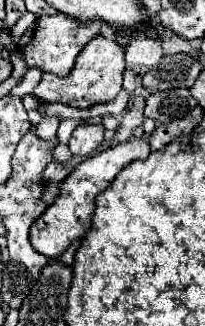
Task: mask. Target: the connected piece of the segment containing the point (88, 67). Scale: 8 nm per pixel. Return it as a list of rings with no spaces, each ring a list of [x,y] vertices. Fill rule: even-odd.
[[[99,35],[95,37],[95,41],[89,41],[83,47],[83,53],[79,53],[79,61],[75,61],[75,69],[71,69],[67,77],[43,73],[43,79],[33,93],[41,103],[63,103],[77,109],[87,109],[91,105],[111,101],[121,91],[121,79],[125,71],[123,53],[123,45],[119,45],[115,39],[105,39]]]

